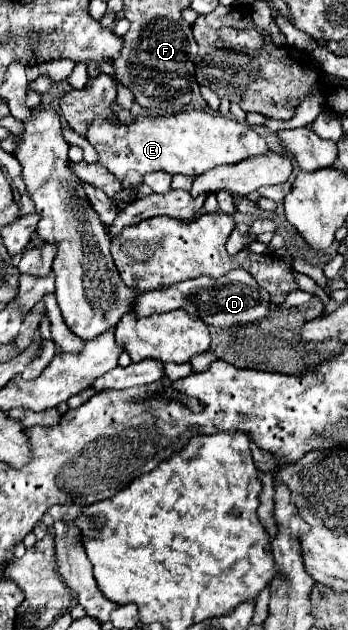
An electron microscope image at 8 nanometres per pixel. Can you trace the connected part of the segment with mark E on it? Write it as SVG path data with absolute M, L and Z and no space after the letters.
M205 109L183 111L169 117L137 117L137 123L131 127L121 123L113 125L107 123L107 119L95 119L95 123L89 127L87 141L99 153L99 163L105 165L117 179L123 179L127 171L167 171L171 175L181 173L197 177L211 167L233 165L269 151L265 139L249 125Z

